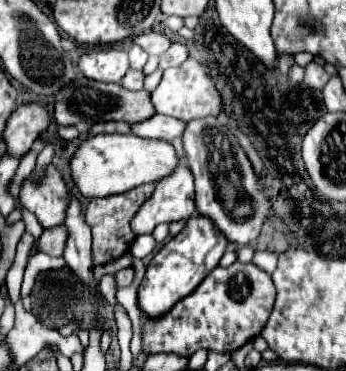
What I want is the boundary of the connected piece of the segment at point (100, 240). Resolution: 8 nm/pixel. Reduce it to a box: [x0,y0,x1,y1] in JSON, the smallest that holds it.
[84,184,156,264]

